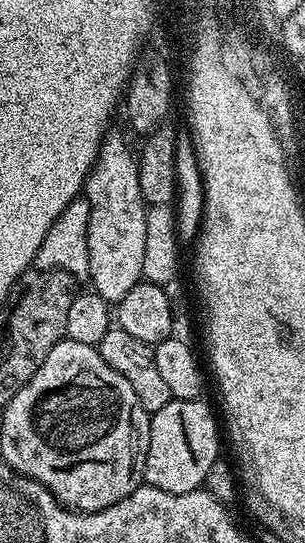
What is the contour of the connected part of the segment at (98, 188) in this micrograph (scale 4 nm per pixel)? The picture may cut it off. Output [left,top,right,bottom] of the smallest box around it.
[82,135,146,305]

